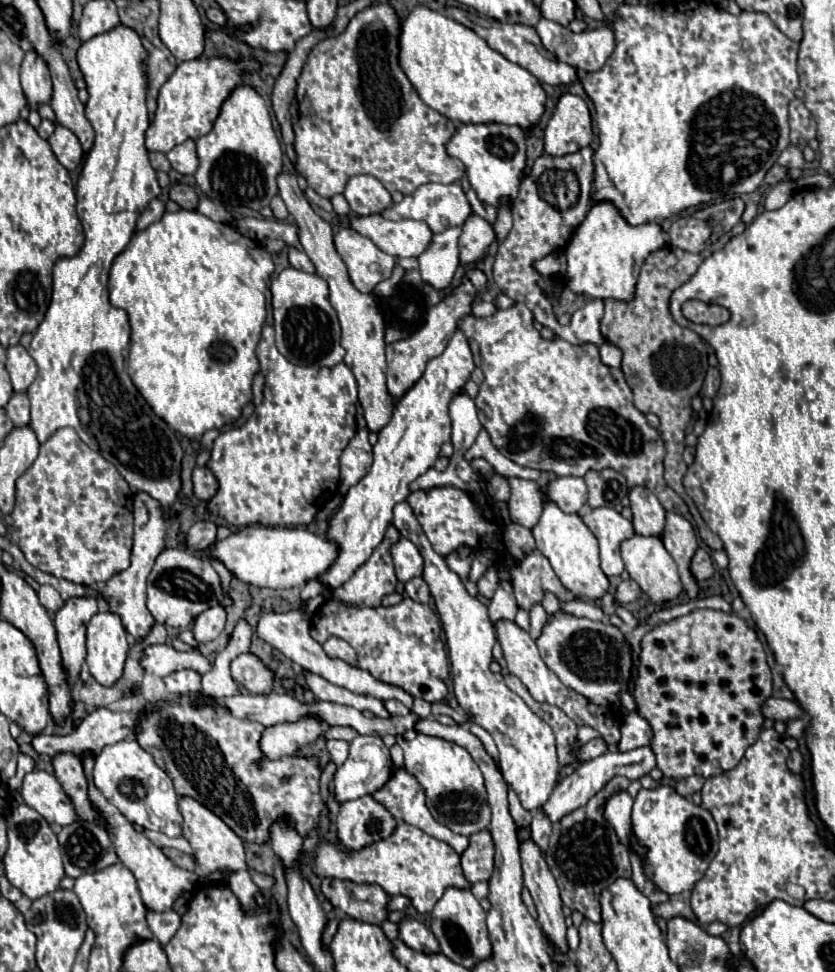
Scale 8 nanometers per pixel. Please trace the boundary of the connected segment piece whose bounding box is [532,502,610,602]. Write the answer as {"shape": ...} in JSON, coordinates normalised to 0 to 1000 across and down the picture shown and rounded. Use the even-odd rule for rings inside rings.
{"shape":[[[654,516],[651,527],[647,537],[637,543],[642,564],[656,574],[661,586],[666,588],[668,597],[680,605],[692,617],[719,617],[728,605],[728,593],[719,584],[719,574],[716,574],[716,556],[714,551],[704,545],[704,541],[697,537],[692,529],[678,529],[673,527],[666,519]]]}

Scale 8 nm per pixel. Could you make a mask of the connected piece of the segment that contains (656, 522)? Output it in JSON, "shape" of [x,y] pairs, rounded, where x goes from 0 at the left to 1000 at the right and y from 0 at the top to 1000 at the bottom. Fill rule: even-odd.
{"shape":[[[757,502],[752,510],[759,545],[771,551],[790,551],[795,543],[798,525],[788,516],[788,512],[781,506],[776,506],[776,502]]]}

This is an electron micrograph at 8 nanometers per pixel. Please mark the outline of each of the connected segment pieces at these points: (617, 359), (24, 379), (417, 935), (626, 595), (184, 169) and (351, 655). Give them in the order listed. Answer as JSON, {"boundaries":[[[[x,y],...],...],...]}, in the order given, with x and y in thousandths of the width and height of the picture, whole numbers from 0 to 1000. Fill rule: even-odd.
{"boundaries":[[[[723,352],[721,358],[719,358],[719,370],[721,370],[721,374],[726,374],[731,379],[743,379],[743,374],[745,374],[745,362],[735,354]]],[[[24,354],[10,358],[7,381],[12,385],[12,391],[14,391],[14,397],[19,403],[29,403],[38,395],[38,391],[43,389],[43,383],[46,383],[43,372],[34,364],[34,360]]],[[[501,947],[479,949],[479,967],[501,979],[513,979],[513,981],[527,979],[527,971],[517,961],[517,957]]],[[[747,597],[743,599],[743,603],[738,605],[738,619],[743,621],[752,621],[752,619],[759,619],[764,613],[766,613],[766,603],[759,599],[759,597]]],[[[223,144],[220,148],[213,148],[201,156],[201,165],[208,175],[216,179],[232,179],[237,173],[237,160],[235,160],[235,148],[232,144]]],[[[400,654],[393,656],[390,663],[388,663],[388,671],[393,675],[398,675],[398,677],[407,677],[414,683],[426,685],[426,671],[424,671],[424,667],[414,658],[410,658],[410,656],[400,656]]]]}

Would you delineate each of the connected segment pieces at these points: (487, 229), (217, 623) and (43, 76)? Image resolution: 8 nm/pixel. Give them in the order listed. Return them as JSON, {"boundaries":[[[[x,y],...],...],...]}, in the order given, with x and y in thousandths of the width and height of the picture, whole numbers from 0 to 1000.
{"boundaries":[[[[563,220],[560,226],[553,230],[551,241],[551,267],[558,272],[572,272],[584,253],[592,249],[592,237],[589,230],[584,230],[580,224]]],[[[256,623],[256,626],[249,626],[247,630],[242,630],[240,634],[235,634],[230,652],[232,652],[235,660],[247,663],[268,648],[268,642],[271,642],[271,628],[266,623]]],[[[31,53],[26,70],[24,70],[24,82],[38,113],[43,113],[43,109],[50,105],[60,105],[62,82],[60,82],[57,66],[53,66],[53,62],[43,58],[43,53]]]]}

